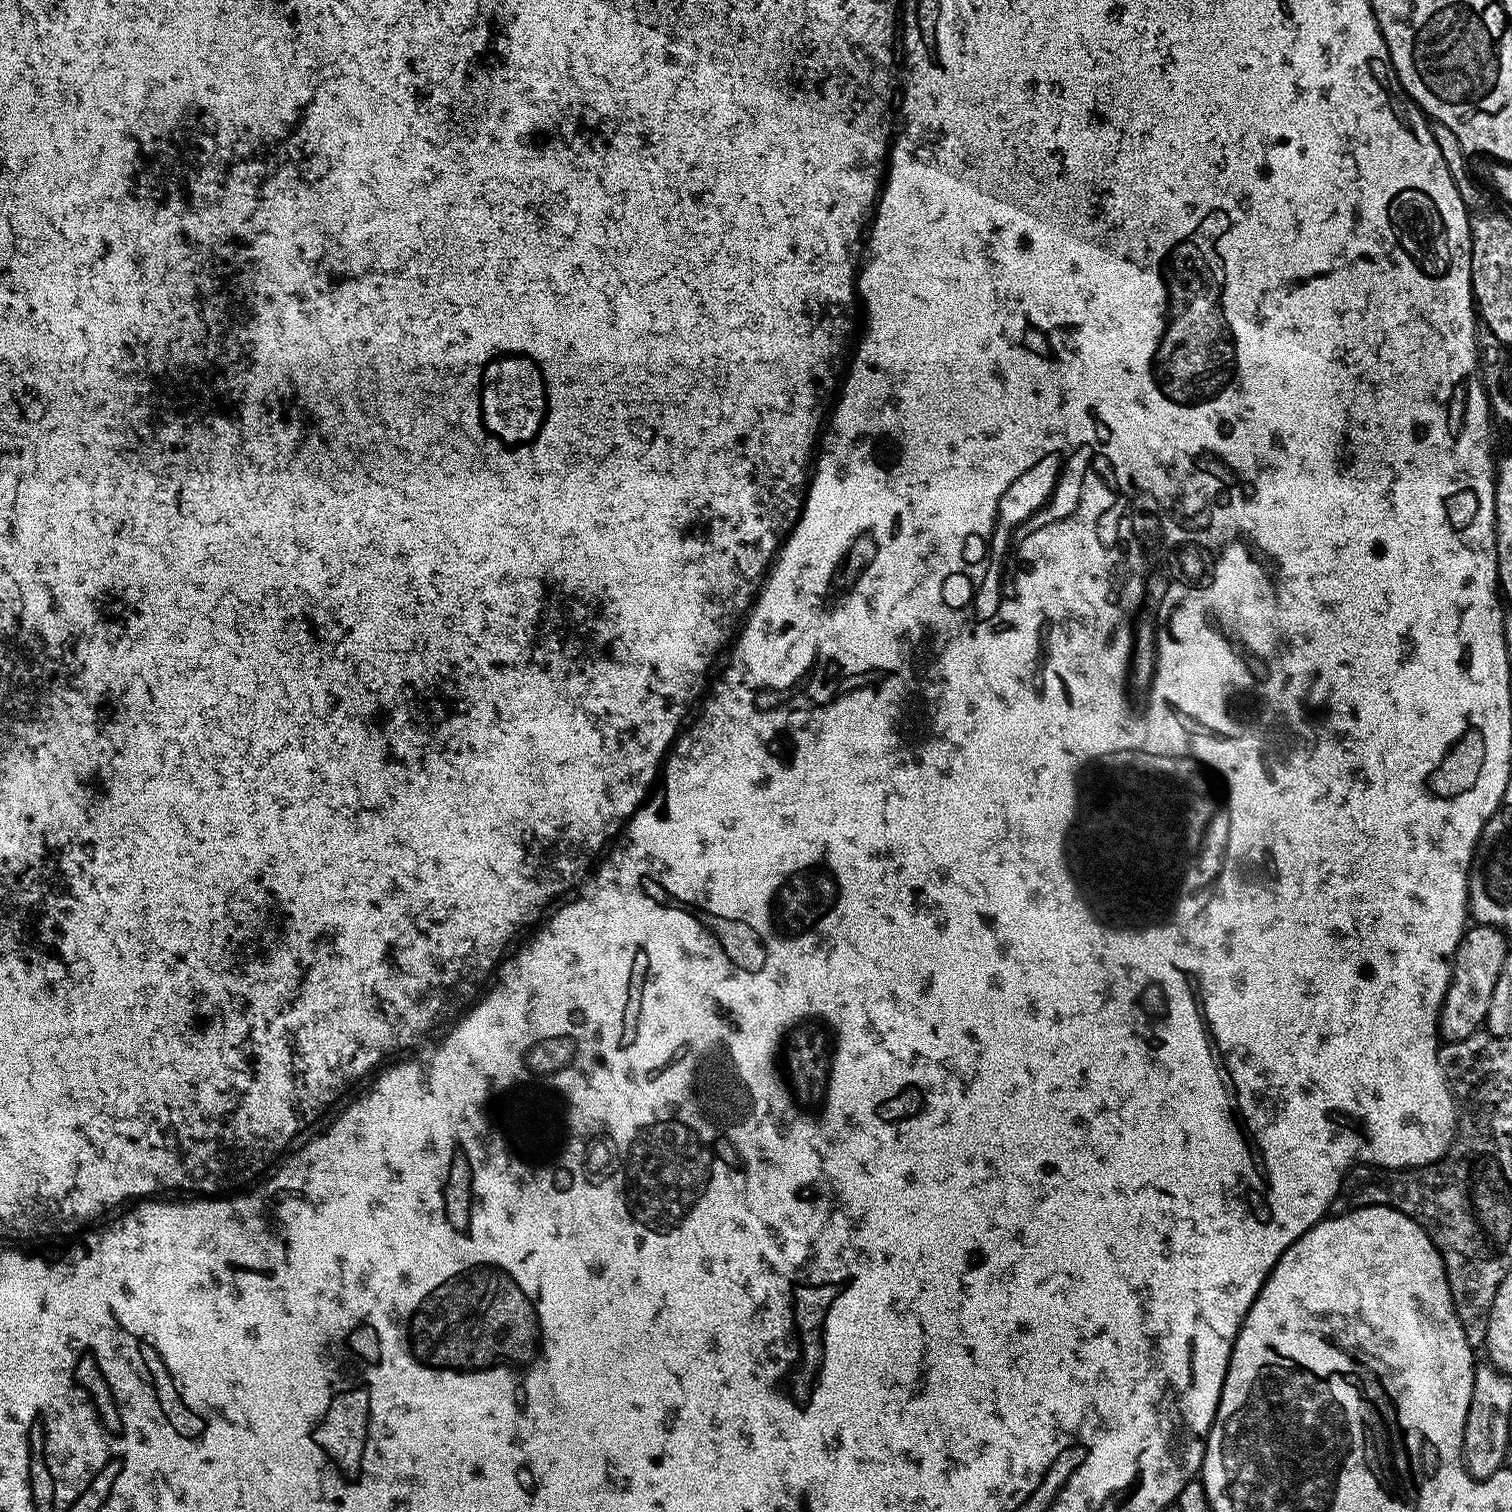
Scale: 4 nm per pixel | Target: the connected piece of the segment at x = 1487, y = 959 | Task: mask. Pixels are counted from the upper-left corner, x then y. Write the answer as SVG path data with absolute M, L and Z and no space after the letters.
M1473 923L1460 939L1460 944L1452 956L1452 980L1440 1007L1438 1032L1445 1041L1470 1038L1470 1034L1485 1027L1490 1008L1490 994L1494 994L1498 974L1502 974L1502 962L1506 962L1506 954L1510 950L1508 940L1509 937L1499 928L1477 923Z

